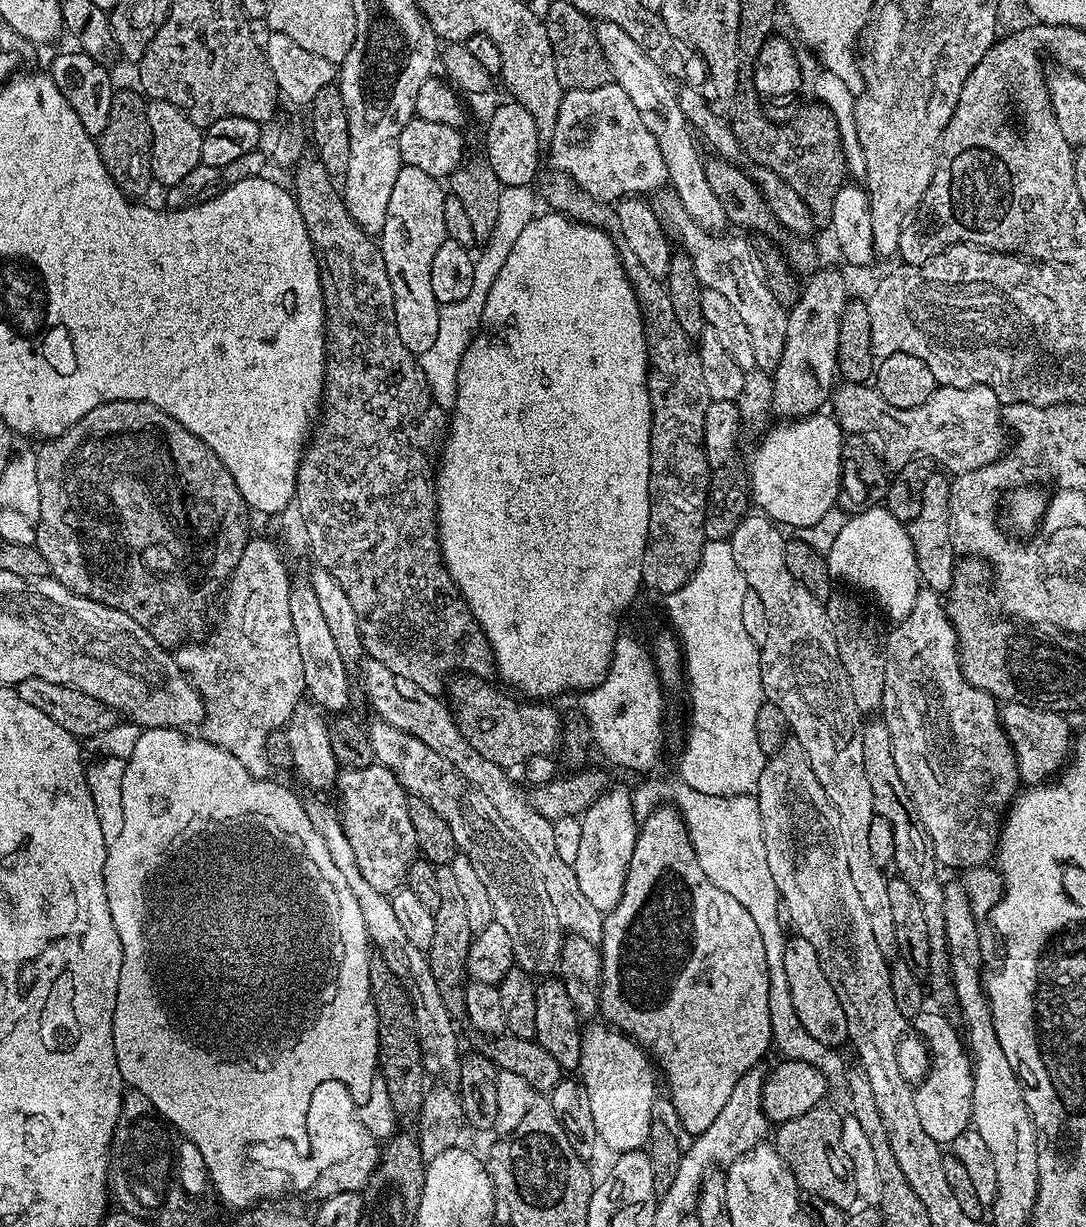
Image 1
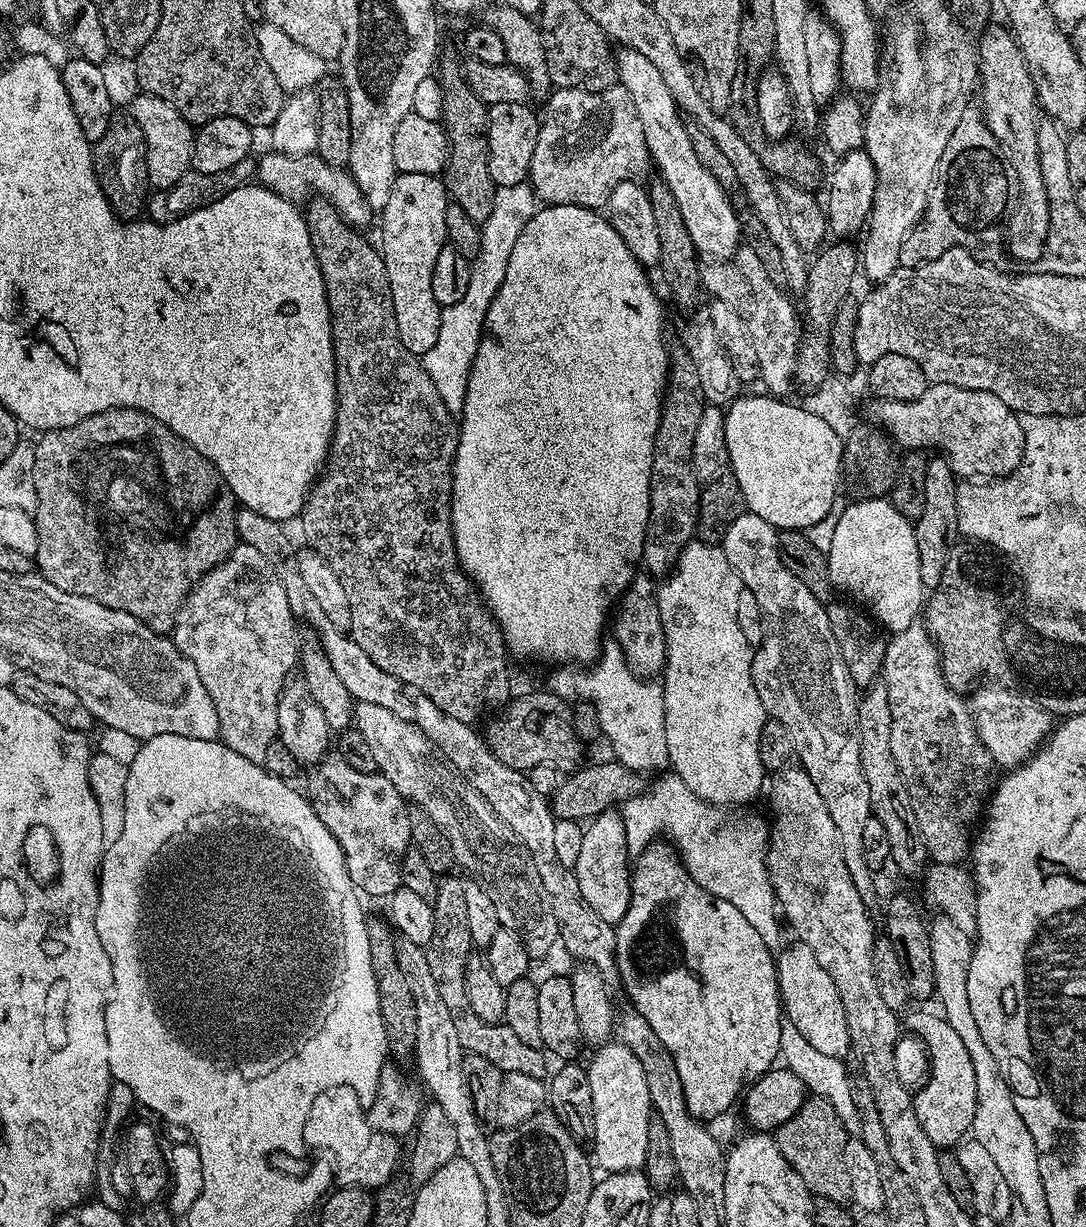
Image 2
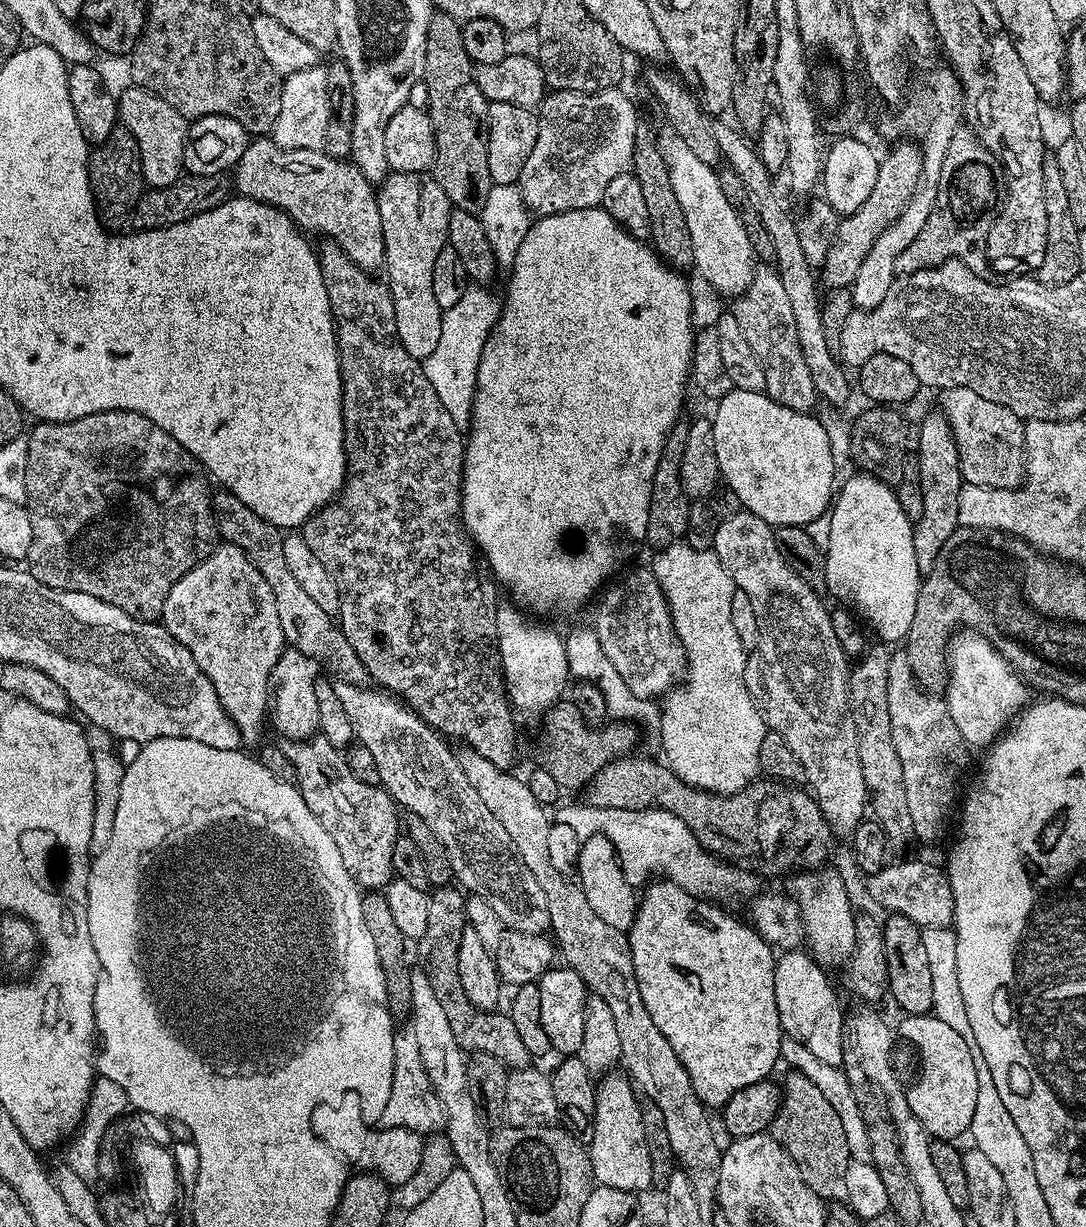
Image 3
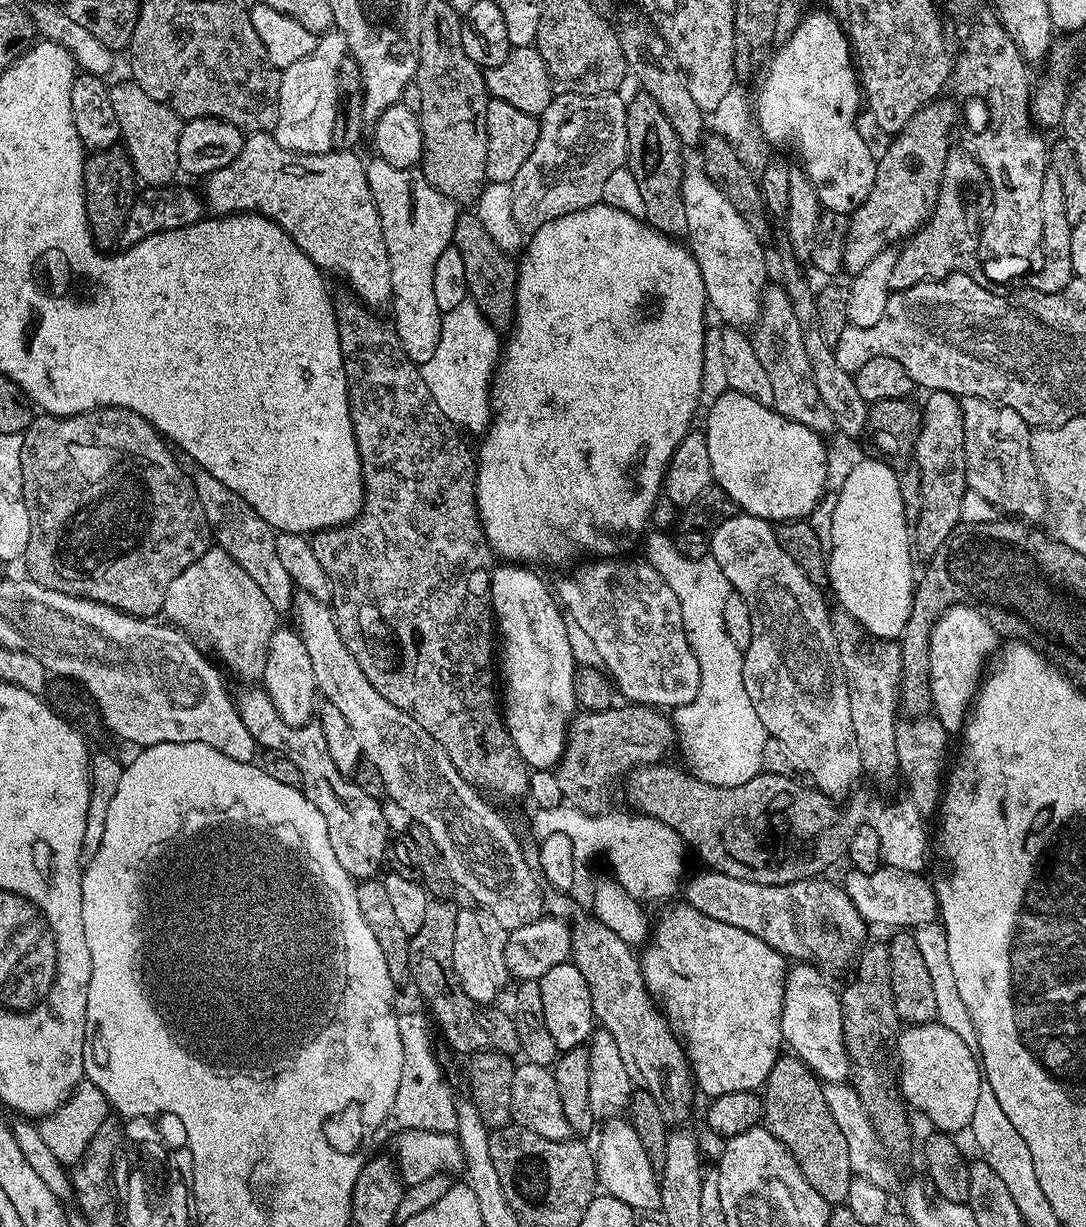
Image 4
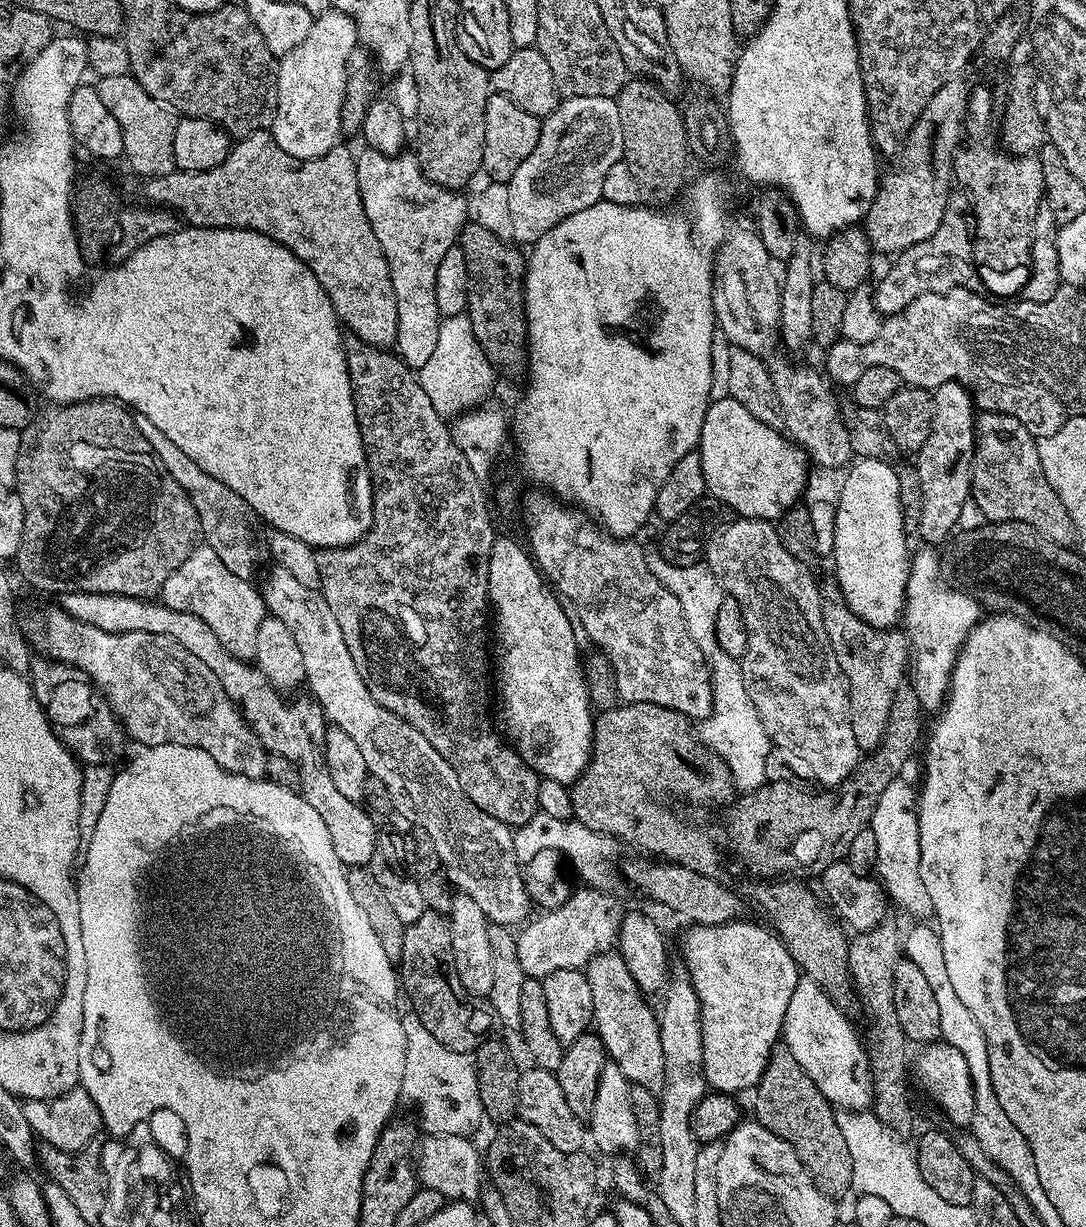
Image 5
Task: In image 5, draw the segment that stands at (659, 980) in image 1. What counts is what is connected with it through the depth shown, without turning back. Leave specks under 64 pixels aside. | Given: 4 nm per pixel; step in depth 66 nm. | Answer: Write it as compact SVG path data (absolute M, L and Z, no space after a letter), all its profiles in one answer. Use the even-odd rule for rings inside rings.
M741 918L733 920L730 924L692 924L689 932L684 936L684 961L683 967L686 969L688 977L692 979L694 990L698 994L700 1003L700 1025L702 1026L702 1062L704 1063L704 1082L713 1092L723 1092L725 1094L737 1094L755 1089L756 1084L762 1078L766 1068L766 1062L770 1058L772 1049L776 1047L782 1036L784 1027L784 1016L752 1016L752 1008L744 1008L744 1000L736 1000L736 992L744 992L744 984L736 984L736 968L784 968L784 960L788 960L792 955L786 950L786 946L780 941L780 937L775 932L769 930L763 923L747 924L747 919Z

